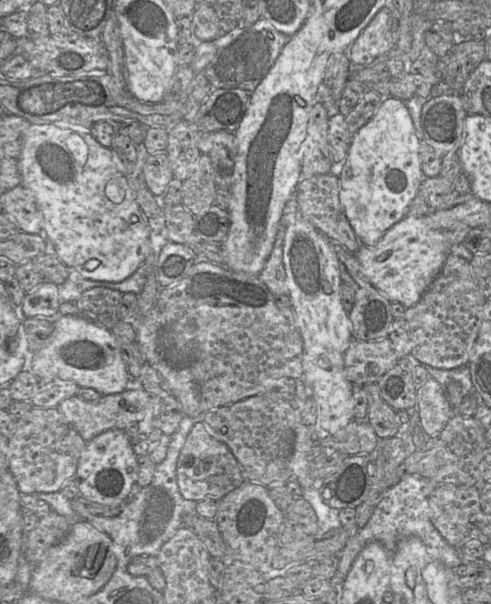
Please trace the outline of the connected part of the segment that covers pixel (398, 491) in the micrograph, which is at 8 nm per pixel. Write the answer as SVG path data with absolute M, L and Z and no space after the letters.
M406 474L396 484L387 488L385 492L382 494L382 498L377 504L368 522L365 524L365 526L360 528L354 535L352 535L348 539L345 547L338 554L338 561L339 561L338 569L335 576L330 580L330 582L342 581L343 583L357 555L369 543L372 542L380 543L387 551L390 560L390 555L395 550L395 547L397 546L399 541L405 537L412 537L412 536L420 539L423 542L423 544L426 546L427 552L437 561L443 563L445 566L451 569L456 569L458 566L460 566L462 564L462 560L459 554L457 553L455 547L451 546L443 539L443 537L440 535L440 533L437 531L437 529L434 527L434 525L430 520L428 499L433 491L434 491L434 485L432 484L431 481L428 481L427 478L423 478L415 474Z

